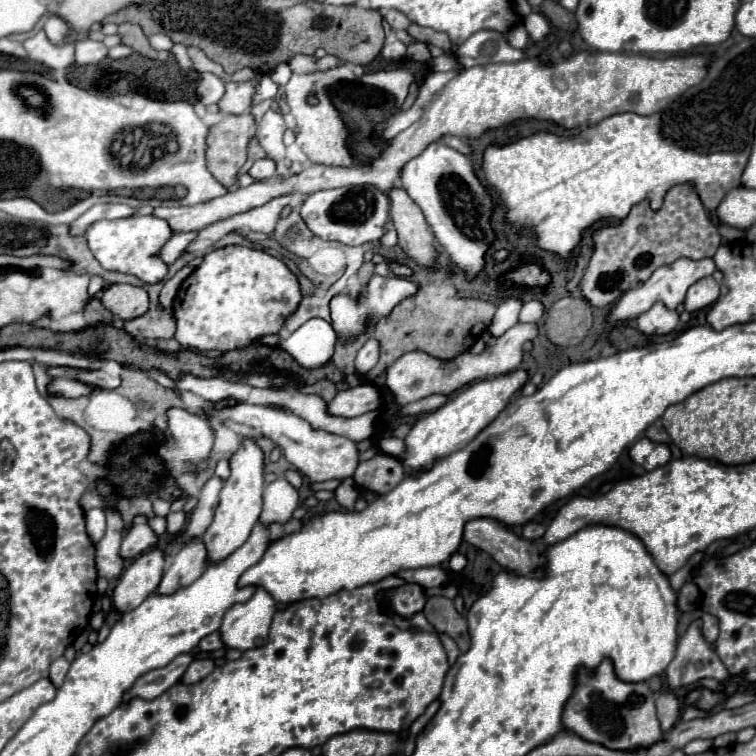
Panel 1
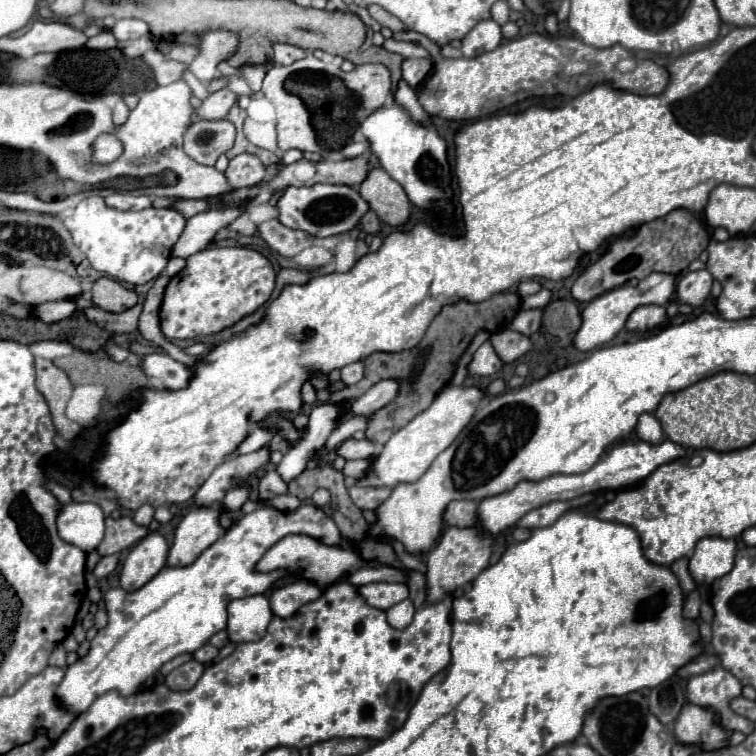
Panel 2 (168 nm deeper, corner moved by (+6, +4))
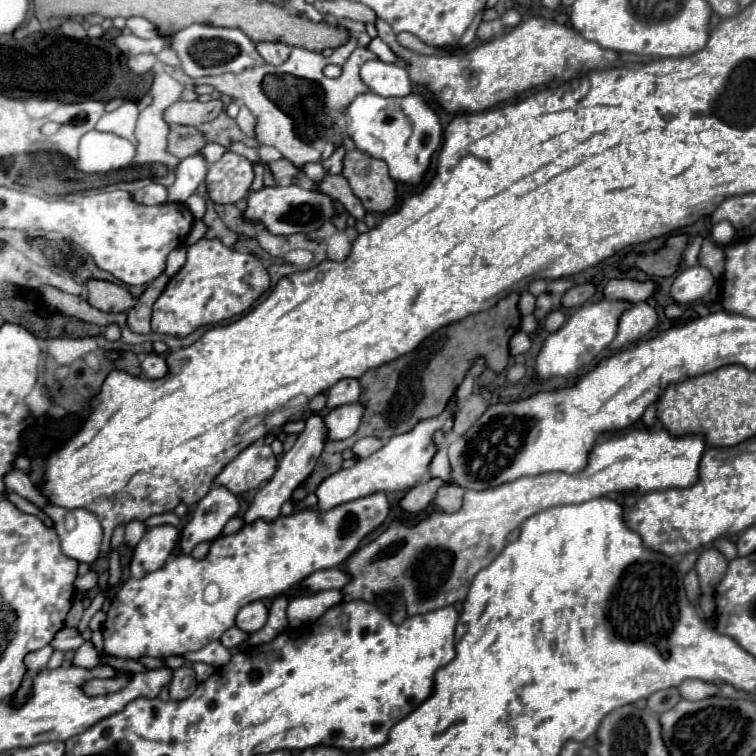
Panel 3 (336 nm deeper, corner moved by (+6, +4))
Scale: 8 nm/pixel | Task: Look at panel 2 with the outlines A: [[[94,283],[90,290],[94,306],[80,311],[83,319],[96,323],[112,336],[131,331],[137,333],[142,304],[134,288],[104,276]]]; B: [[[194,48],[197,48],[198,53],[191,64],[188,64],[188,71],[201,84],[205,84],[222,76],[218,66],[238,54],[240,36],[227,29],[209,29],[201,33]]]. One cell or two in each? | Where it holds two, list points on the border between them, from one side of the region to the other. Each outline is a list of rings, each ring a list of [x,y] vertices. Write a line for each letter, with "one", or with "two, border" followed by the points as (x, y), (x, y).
A: two, border (140, 302), (119, 312), (112, 312), (94, 306)
B: one

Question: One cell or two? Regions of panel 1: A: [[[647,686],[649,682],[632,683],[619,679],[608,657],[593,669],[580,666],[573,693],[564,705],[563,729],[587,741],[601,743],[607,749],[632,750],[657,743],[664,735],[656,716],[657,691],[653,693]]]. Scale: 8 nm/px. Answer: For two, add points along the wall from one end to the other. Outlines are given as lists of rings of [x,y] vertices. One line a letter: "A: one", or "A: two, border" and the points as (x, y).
A: one

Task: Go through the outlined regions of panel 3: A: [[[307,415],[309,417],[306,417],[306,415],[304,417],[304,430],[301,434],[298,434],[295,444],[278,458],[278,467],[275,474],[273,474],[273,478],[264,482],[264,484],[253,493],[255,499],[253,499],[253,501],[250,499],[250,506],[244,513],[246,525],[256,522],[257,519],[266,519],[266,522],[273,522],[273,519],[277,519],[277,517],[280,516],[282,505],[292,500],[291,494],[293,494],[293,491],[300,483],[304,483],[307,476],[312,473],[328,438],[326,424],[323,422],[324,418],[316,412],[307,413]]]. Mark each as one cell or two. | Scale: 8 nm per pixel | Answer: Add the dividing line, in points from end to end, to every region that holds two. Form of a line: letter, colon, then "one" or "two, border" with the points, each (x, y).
A: one

